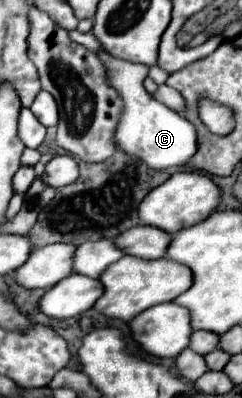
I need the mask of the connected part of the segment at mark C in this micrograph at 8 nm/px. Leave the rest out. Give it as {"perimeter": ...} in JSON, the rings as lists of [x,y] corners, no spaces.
{"perimeter":[[[104,50],[98,52],[106,66],[106,74],[110,78],[110,84],[116,86],[118,94],[122,94],[124,100],[124,110],[122,110],[122,122],[118,124],[116,130],[116,142],[122,150],[128,154],[134,154],[142,158],[150,168],[154,170],[166,170],[174,166],[184,166],[190,162],[194,152],[198,150],[196,144],[196,130],[182,118],[178,112],[170,110],[162,102],[154,100],[142,86],[144,78],[148,76],[148,66],[144,64],[132,64],[132,62],[122,62]]]}

